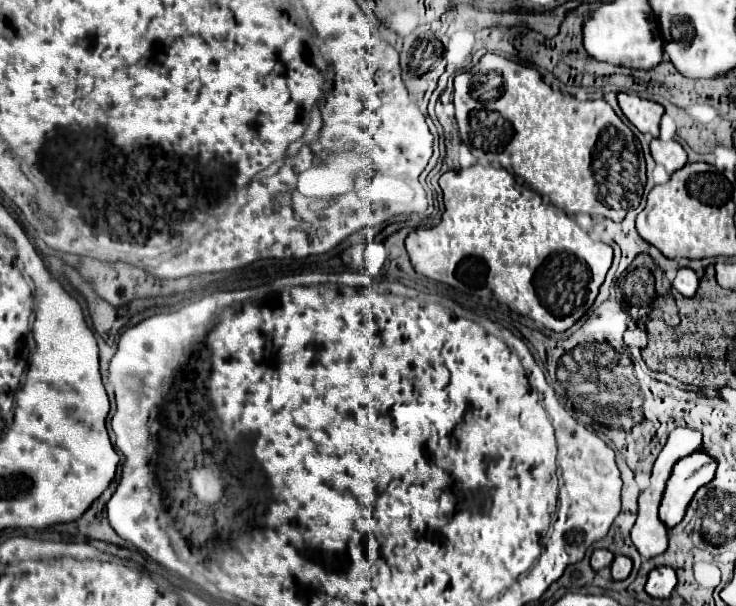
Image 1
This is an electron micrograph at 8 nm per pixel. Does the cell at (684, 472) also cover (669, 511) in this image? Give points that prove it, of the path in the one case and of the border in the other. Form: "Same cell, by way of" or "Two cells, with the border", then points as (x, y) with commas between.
Same cell, by way of (679, 483)

